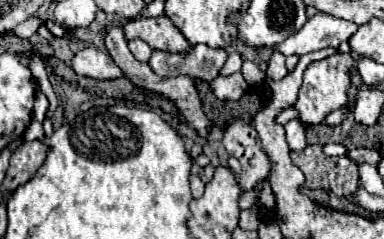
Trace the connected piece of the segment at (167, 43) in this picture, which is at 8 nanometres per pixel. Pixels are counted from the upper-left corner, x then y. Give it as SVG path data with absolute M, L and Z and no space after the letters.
M166 16L132 20L130 24L124 26L124 34L126 40L134 40L134 38L144 40L152 50L164 50L174 54L186 54L190 50L188 40Z

